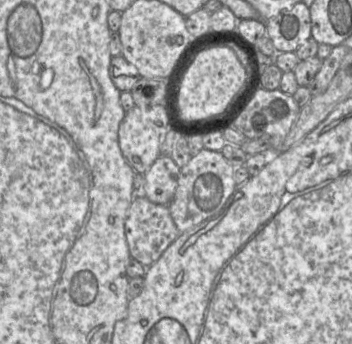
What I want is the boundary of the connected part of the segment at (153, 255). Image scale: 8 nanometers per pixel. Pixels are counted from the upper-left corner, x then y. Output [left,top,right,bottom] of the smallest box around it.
[124,194,180,267]

